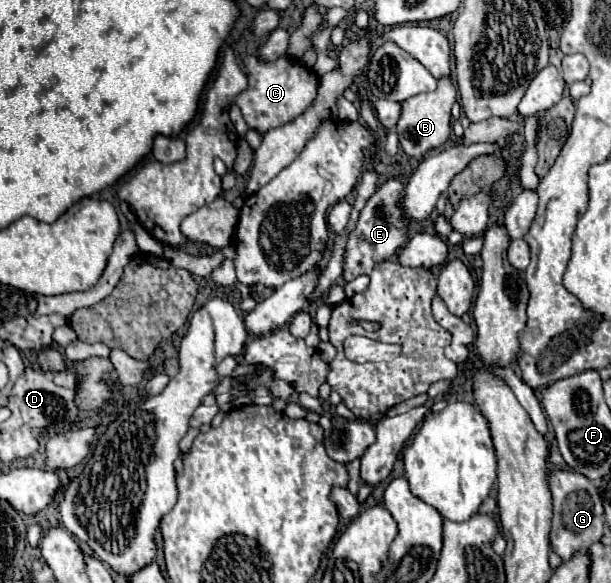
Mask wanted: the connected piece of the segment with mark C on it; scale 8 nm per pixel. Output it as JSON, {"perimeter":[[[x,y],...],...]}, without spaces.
{"perimeter":[[[248,55],[244,57],[244,69],[248,71],[248,87],[240,93],[240,97],[236,97],[234,103],[240,107],[248,127],[258,133],[292,121],[296,115],[306,111],[316,97],[316,73],[308,71],[308,67],[304,67],[300,61],[292,63],[290,57],[262,61],[258,55]]]}

